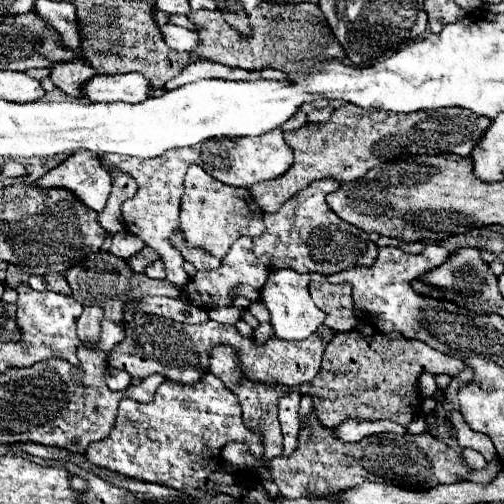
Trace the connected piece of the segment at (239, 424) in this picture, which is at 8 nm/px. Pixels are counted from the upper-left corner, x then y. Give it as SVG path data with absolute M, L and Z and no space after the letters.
M207 374L193 386L165 380L157 390L155 400L147 404L133 400L120 402L119 416L109 436L91 443L85 456L91 464L129 478L157 482L185 492L191 498L205 498L205 480L213 470L220 468L221 448L227 442L247 444L253 456L263 456L259 436L241 420L237 396L225 388L217 376Z

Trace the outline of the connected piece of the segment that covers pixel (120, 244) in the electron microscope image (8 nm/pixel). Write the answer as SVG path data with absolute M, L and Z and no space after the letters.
M125 230L113 234L111 254L121 256L121 258L129 258L129 256L133 256L135 252L139 252L141 248L143 248L143 242L141 242L137 236L133 236L133 234L125 232Z

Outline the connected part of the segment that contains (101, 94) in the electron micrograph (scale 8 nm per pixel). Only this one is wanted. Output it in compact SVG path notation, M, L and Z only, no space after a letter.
M139 72L93 76L83 86L83 96L89 102L143 102L151 96L149 80Z

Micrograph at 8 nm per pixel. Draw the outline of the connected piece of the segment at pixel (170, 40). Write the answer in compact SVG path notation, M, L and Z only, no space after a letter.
M163 24L161 26L161 34L163 34L165 42L173 50L193 52L195 46L197 46L197 34L193 30L187 30L187 28L181 28L181 26L173 26L173 24Z

